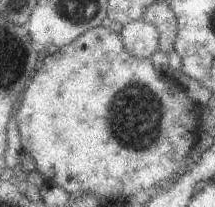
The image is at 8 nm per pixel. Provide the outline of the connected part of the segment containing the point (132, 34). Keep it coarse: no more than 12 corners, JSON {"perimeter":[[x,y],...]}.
{"perimeter":[[142,19],[122,26],[126,50],[135,59],[151,59],[160,33]]}

